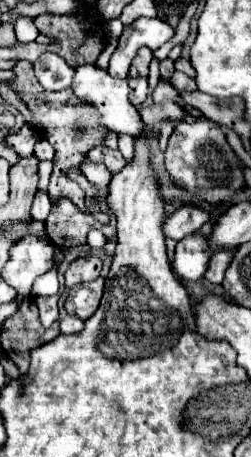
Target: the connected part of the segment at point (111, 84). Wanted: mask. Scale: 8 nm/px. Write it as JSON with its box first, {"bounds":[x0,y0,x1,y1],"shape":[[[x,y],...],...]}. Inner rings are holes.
{"bounds":[70,64,144,138],"shape":[[[84,64],[84,66],[76,68],[70,88],[82,104],[88,104],[100,112],[100,116],[102,116],[100,124],[106,126],[108,130],[114,130],[118,134],[130,134],[134,138],[144,132],[144,122],[142,122],[138,110],[128,100],[128,80],[112,78],[108,72],[98,70],[94,64]]]}

